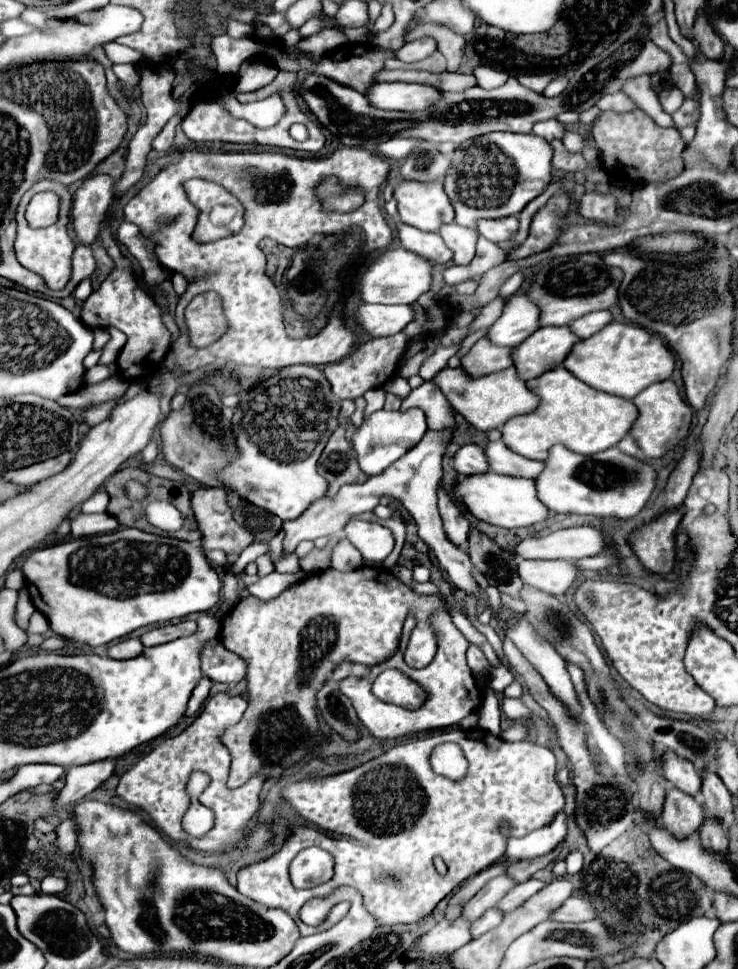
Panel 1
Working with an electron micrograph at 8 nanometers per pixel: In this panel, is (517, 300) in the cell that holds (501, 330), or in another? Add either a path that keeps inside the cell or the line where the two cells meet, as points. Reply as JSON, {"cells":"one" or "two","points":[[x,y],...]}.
{"cells":"one","points":[[513,315]]}

